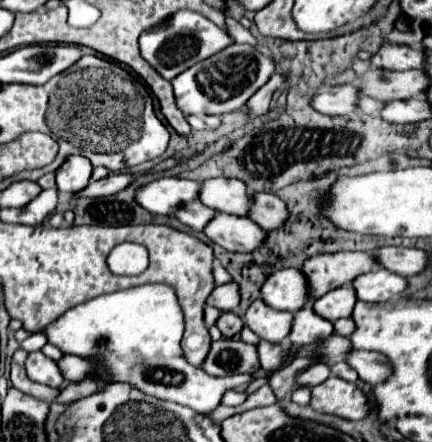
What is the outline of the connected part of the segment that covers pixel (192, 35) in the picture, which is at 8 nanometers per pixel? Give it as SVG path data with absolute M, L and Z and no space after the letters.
M179 11L173 17L169 17L163 25L145 31L139 37L141 55L165 77L167 81L173 81L179 73L189 69L191 65L219 53L227 47L227 31L219 29L215 23L211 23L207 17L195 11Z

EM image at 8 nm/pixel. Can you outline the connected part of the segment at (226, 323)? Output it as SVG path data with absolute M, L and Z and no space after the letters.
M223 311L221 317L217 319L217 327L219 327L219 331L221 331L225 337L233 337L233 335L237 335L237 333L243 329L243 323L241 323L241 319L239 319L237 313L233 313L233 311Z

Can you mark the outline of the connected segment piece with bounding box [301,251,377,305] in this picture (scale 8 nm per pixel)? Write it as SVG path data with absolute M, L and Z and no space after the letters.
M329 253L309 257L301 271L307 279L309 305L323 297L327 291L349 285L357 275L367 273L375 267L375 257L371 253Z

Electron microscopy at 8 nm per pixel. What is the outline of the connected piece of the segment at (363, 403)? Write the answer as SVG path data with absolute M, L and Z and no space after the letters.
M331 375L311 391L311 407L319 413L335 415L347 421L359 421L367 415L367 397L355 383Z

